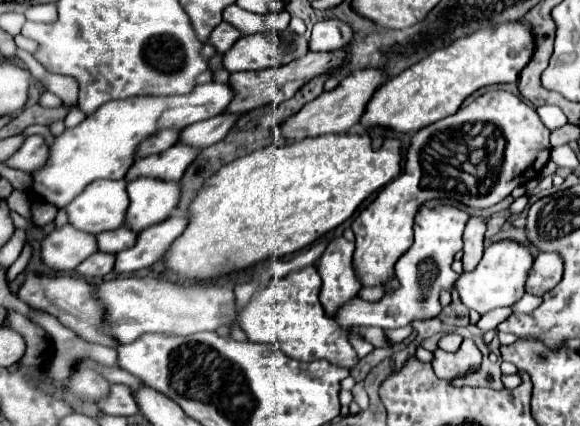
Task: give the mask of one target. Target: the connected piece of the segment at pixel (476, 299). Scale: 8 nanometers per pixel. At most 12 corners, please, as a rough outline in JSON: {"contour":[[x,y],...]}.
{"contour":[[499,240],[455,288],[485,314],[525,294],[529,246]]}

